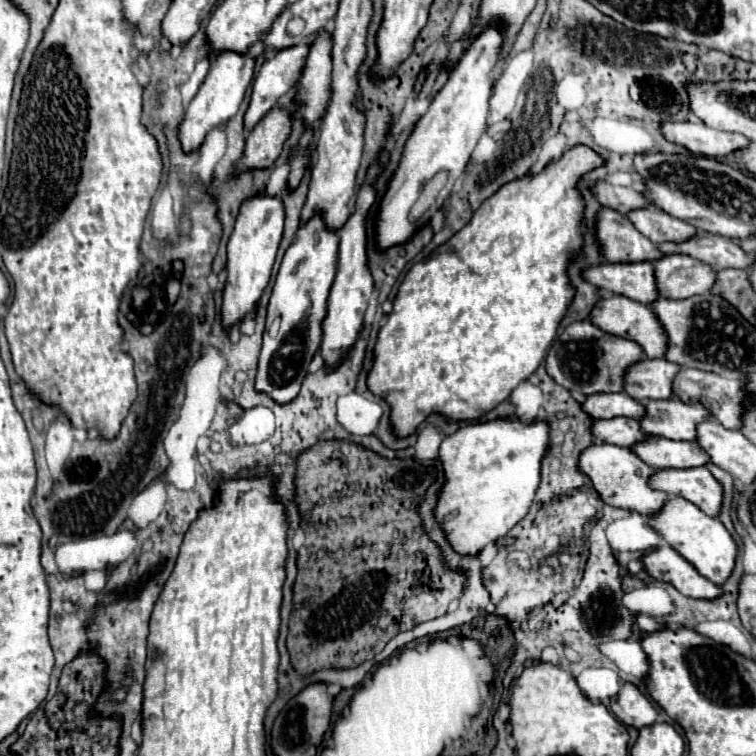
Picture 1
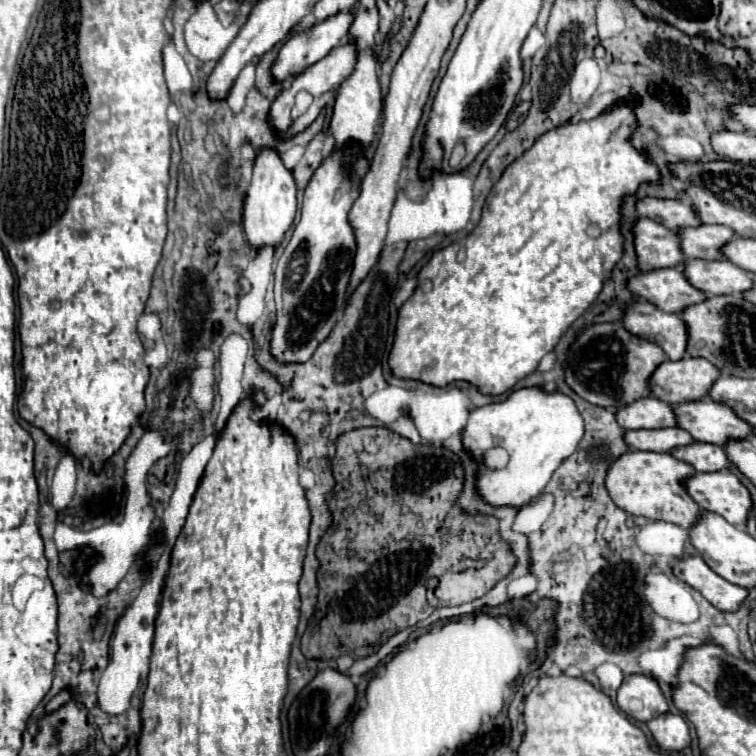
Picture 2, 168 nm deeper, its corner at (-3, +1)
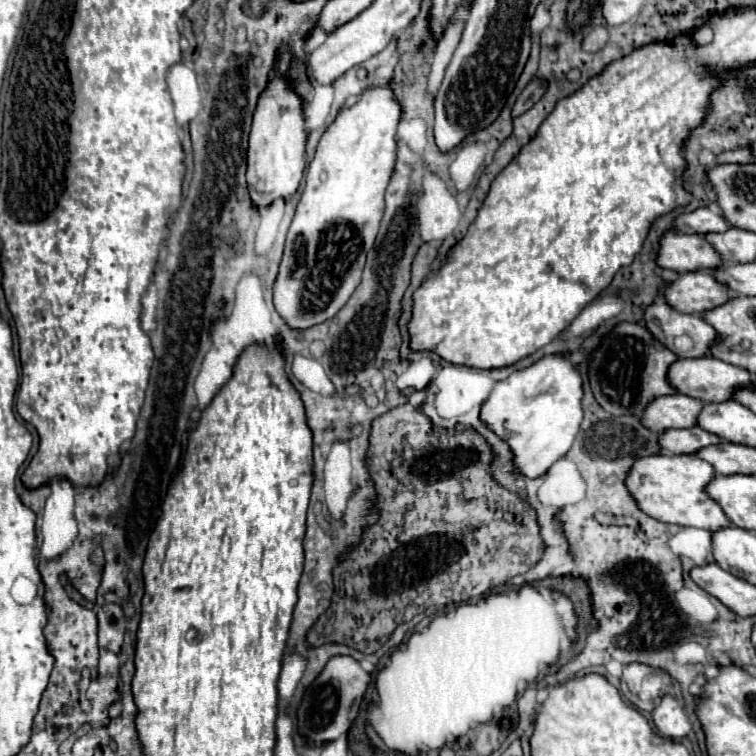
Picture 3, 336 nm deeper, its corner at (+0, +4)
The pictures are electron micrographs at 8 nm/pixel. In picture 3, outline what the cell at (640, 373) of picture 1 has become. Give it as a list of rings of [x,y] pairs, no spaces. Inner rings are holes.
[[[697,357],[697,359],[675,361],[669,367],[669,381],[679,393],[701,399],[705,403],[723,403],[733,397],[733,391],[755,387],[755,377],[747,369],[729,365],[729,363],[715,359],[715,357]]]

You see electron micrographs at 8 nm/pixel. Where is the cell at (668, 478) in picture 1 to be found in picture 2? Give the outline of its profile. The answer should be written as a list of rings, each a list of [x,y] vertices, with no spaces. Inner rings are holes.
[[[698,472],[688,476],[684,486],[702,510],[720,514],[736,526],[746,524],[746,516],[752,506],[750,494],[732,472]]]

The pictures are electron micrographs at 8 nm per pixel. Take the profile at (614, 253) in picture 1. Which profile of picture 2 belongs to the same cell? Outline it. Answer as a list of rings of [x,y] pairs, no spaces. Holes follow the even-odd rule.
[[[638,218],[632,226],[632,234],[640,272],[672,268],[684,262],[678,232],[668,230],[650,218]]]

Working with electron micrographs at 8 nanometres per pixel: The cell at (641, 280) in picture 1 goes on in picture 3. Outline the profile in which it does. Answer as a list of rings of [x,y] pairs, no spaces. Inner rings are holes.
[[[693,271],[679,275],[677,281],[663,287],[663,293],[671,307],[681,313],[703,315],[709,309],[715,309],[731,299],[729,287],[717,281],[711,271]]]

